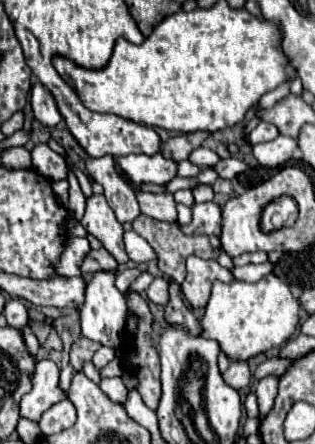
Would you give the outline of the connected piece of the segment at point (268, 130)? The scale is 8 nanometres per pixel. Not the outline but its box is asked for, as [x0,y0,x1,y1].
[250,122,278,144]

